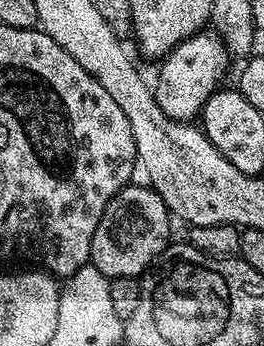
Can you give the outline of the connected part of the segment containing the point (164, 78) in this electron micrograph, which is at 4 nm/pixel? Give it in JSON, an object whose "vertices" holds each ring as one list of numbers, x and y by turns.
{"vertices":[[209,30,199,31,176,44,168,56,160,61,161,69,157,72,155,95,159,110,173,120,196,121,205,109,207,98,211,98,211,94,222,87,225,64,230,60,221,37]]}

